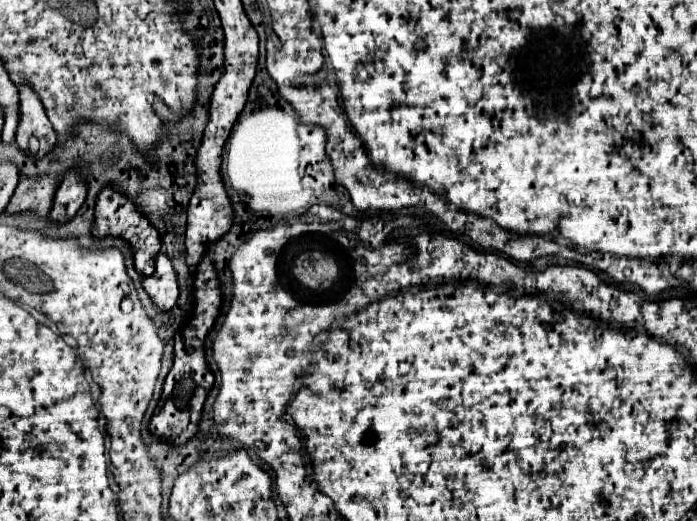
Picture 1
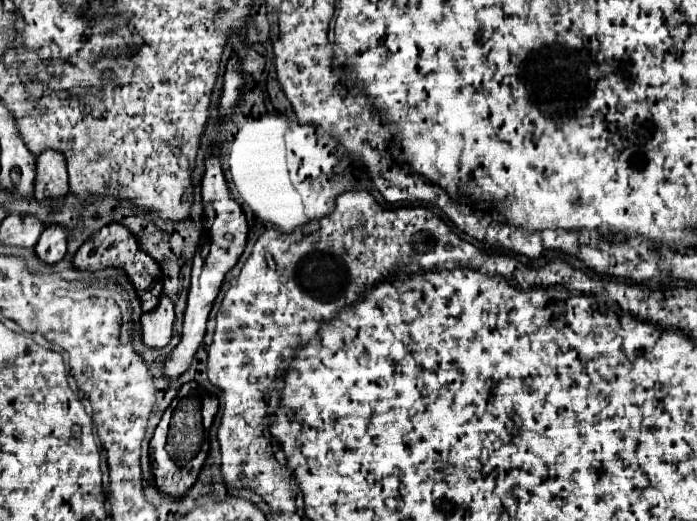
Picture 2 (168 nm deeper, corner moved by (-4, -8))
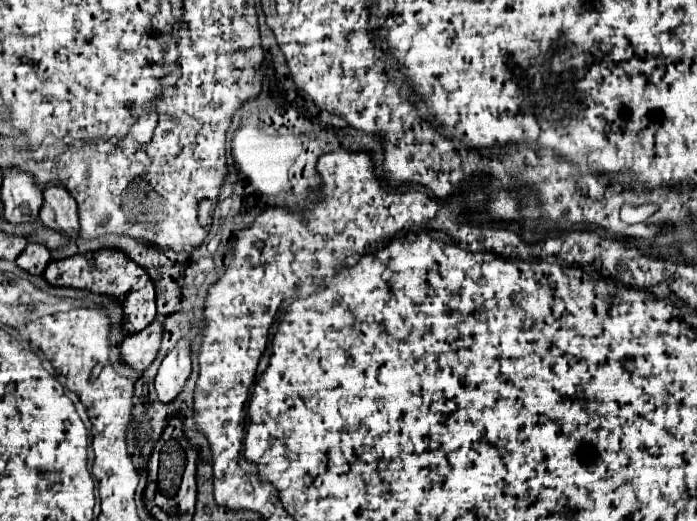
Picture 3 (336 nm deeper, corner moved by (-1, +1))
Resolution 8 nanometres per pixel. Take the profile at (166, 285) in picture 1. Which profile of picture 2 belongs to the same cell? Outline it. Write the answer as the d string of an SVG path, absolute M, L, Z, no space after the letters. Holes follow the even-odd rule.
M161 297L161 303L155 311L141 315L141 341L151 349L161 349L171 341L175 311L169 297Z

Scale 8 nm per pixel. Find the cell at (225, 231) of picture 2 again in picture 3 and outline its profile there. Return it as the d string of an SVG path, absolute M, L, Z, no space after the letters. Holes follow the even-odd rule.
M180 338L176 346L164 356L156 374L156 392L160 402L170 402L182 390L186 378L190 376L190 340Z

